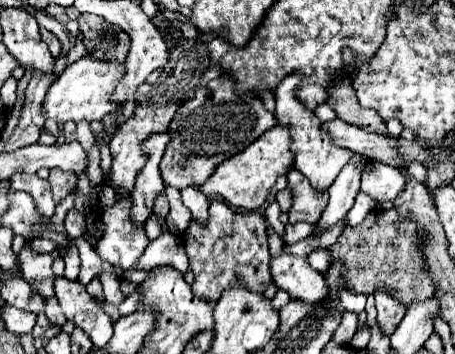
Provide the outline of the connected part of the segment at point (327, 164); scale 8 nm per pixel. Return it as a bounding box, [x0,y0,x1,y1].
[274,71,354,189]

